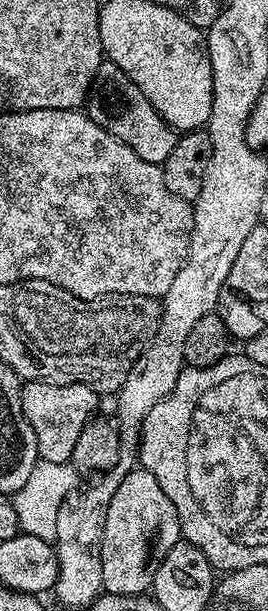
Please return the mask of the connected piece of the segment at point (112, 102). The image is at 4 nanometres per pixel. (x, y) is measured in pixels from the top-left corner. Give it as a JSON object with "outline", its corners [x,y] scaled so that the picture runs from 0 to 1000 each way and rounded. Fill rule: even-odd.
{"outline":[[[403,97],[381,98],[362,121],[347,124],[347,139],[325,160],[325,183],[343,198],[369,201],[369,208],[474,234],[474,241],[489,241],[519,260],[549,260],[549,267],[567,270],[612,272],[623,254],[638,254],[638,241],[653,241],[660,232],[664,219],[601,193],[593,182],[563,175],[549,155],[534,155],[534,149],[478,133],[429,110],[429,103]]]}

